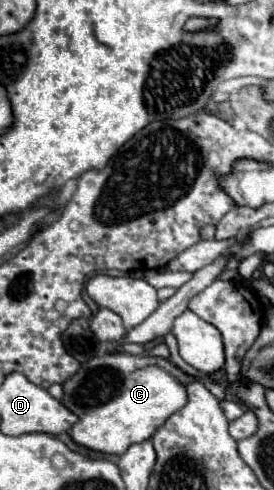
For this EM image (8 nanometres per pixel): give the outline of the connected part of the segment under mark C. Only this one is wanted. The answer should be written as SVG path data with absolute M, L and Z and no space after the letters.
M125 352L119 354L103 354L103 356L95 356L89 362L85 362L79 372L69 378L63 384L65 396L63 396L63 404L75 412L79 416L79 422L71 428L71 438L95 452L103 452L103 454L123 454L131 444L149 440L155 430L177 410L181 410L187 402L187 390L185 386L189 382L197 380L195 376L183 372L181 368L177 368L173 362L163 360L163 358L151 358L151 356L131 356Z

